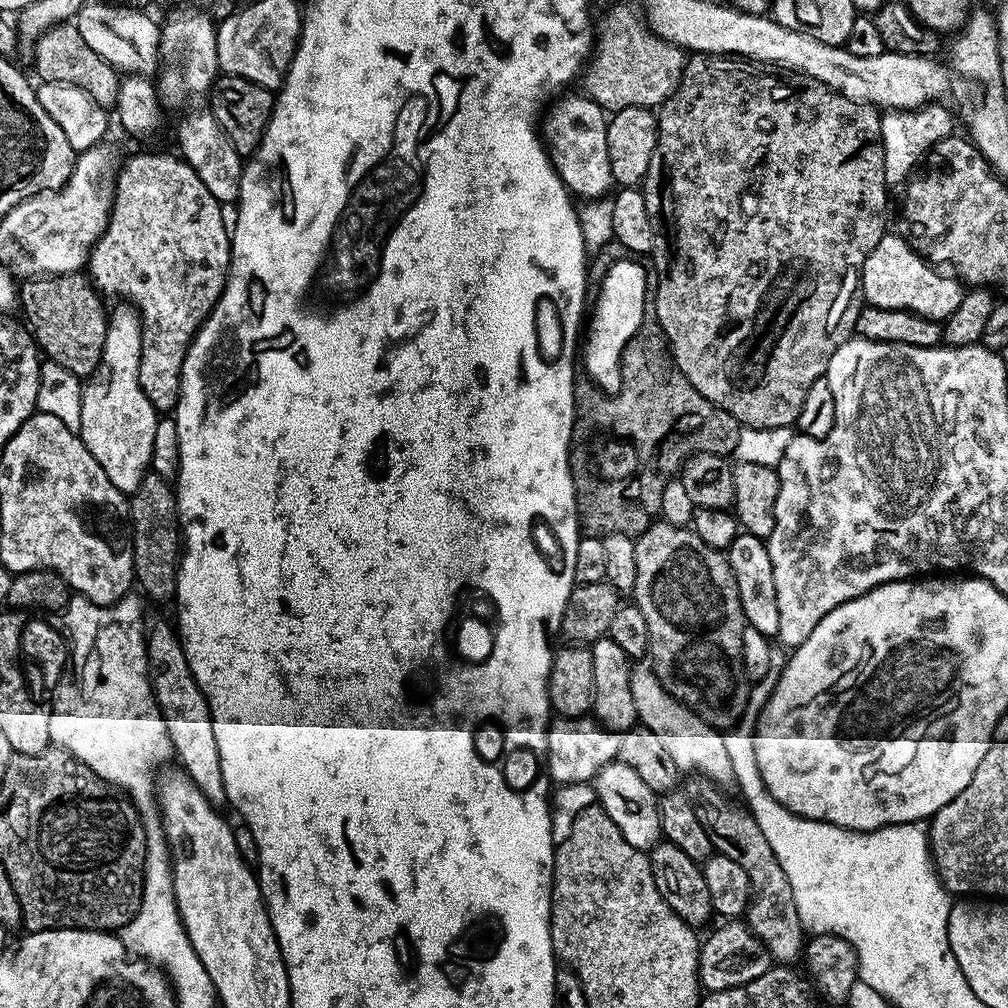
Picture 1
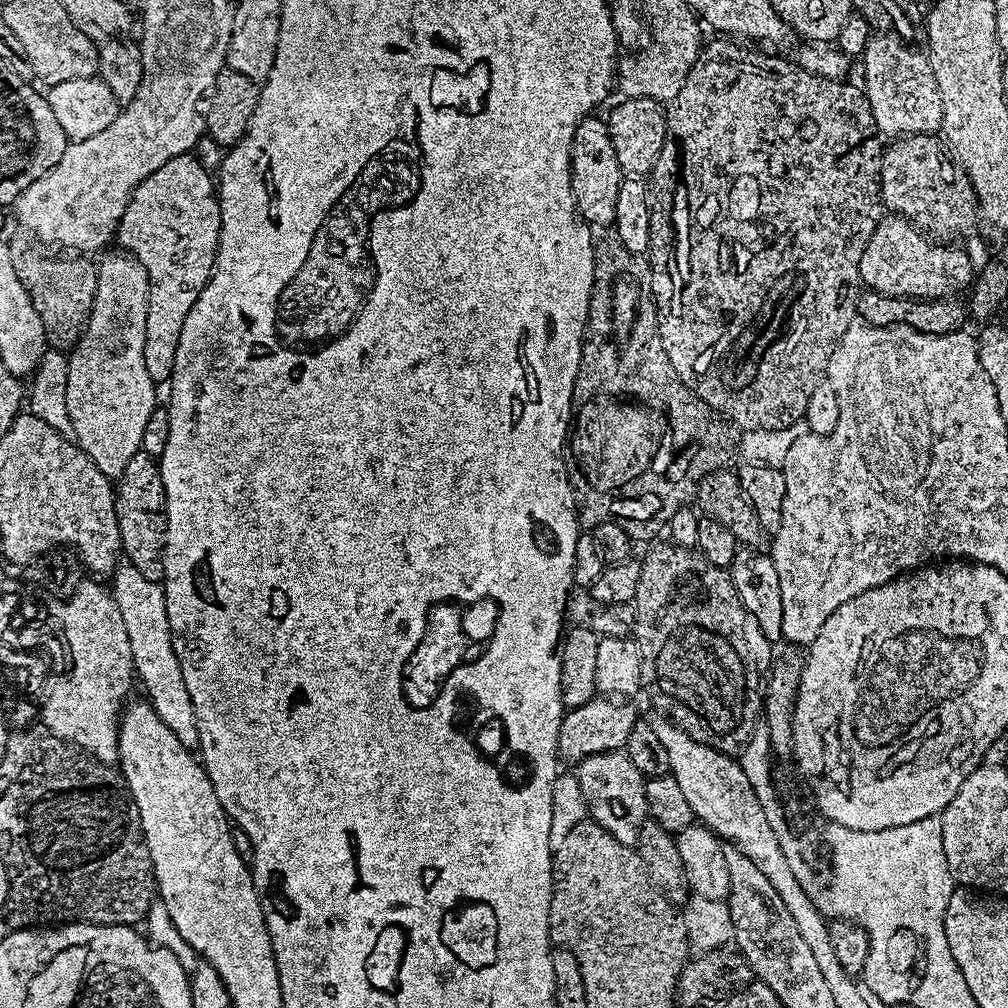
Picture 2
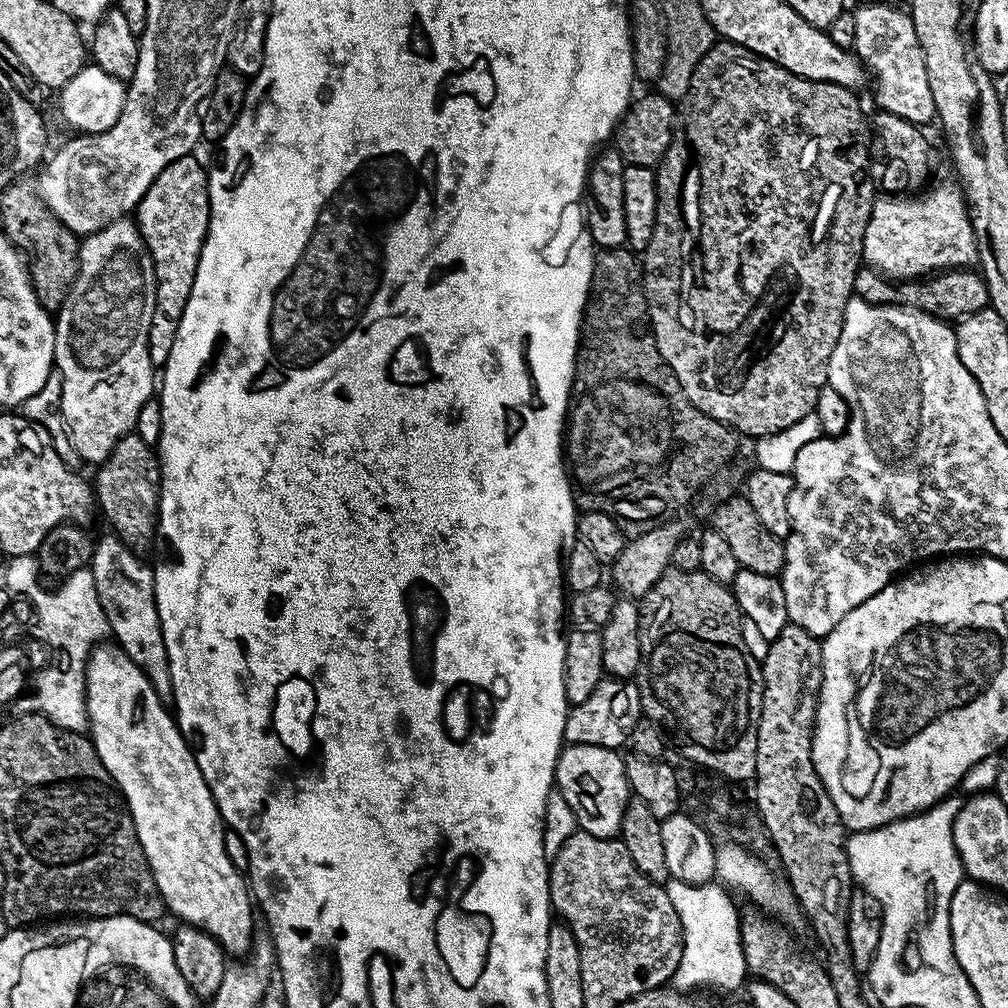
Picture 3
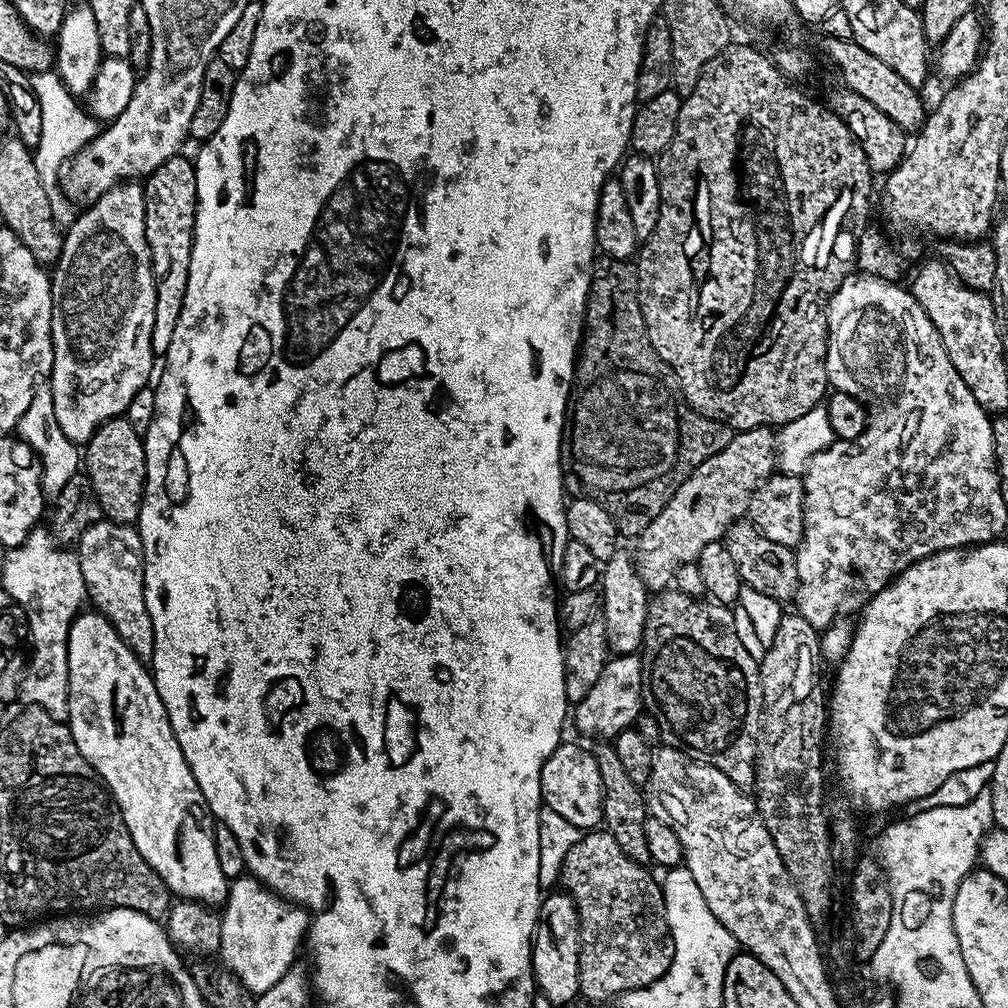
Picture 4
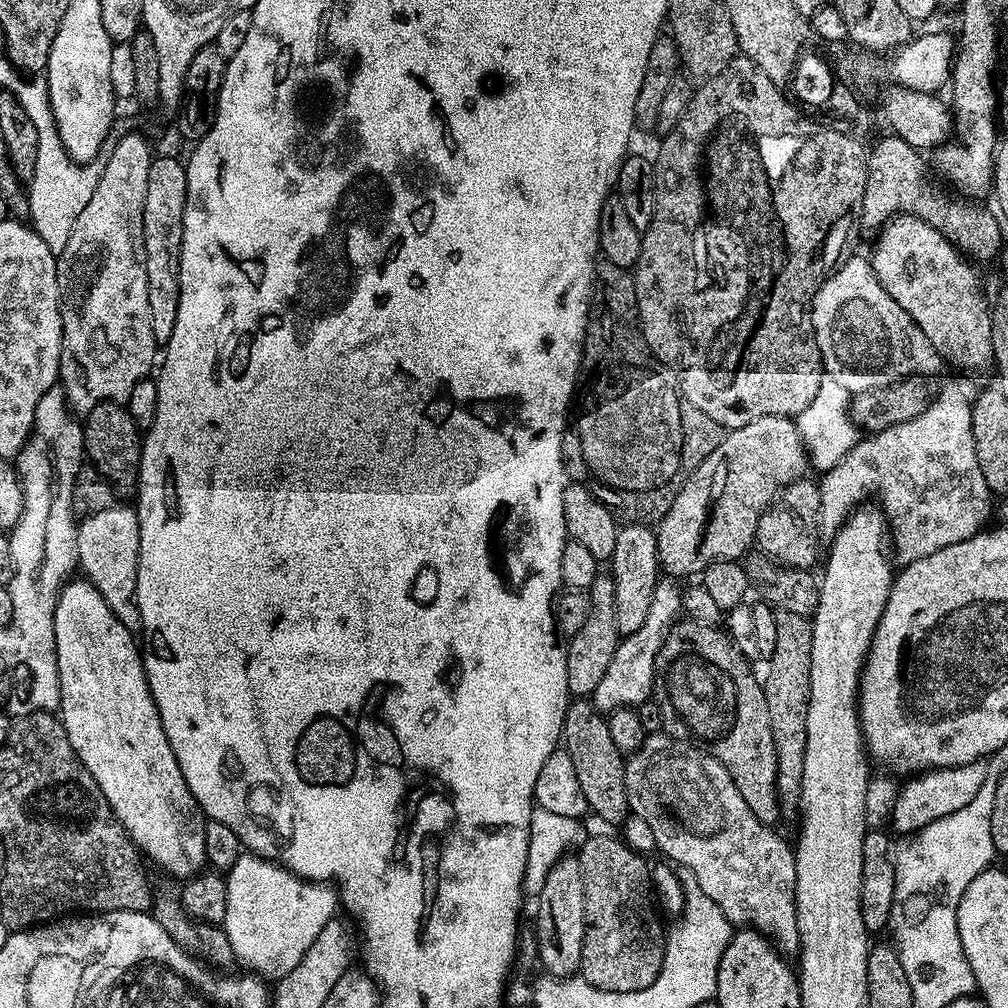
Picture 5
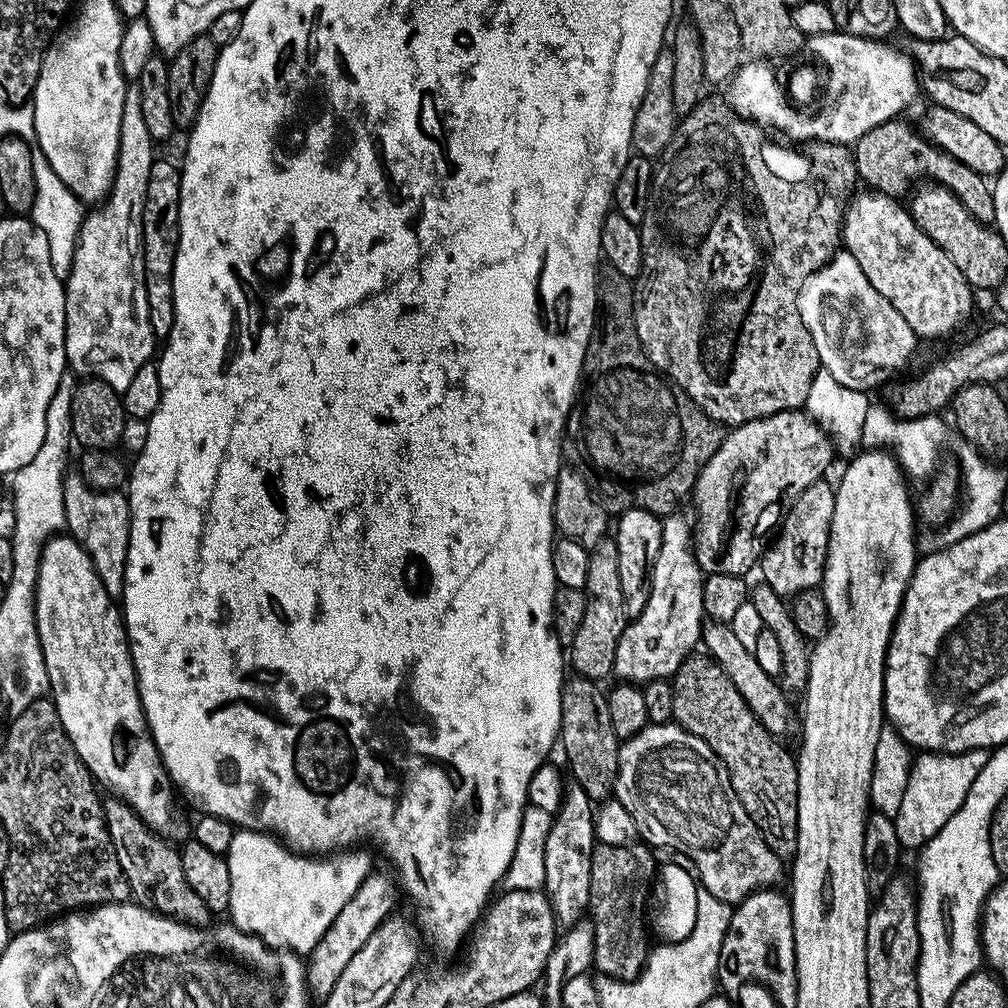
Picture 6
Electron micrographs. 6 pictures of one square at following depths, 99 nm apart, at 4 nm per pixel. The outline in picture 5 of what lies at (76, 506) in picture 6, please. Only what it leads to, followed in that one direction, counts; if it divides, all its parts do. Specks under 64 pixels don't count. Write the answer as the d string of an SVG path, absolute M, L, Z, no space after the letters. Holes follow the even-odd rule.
M117 502L106 510L98 510L77 523L78 568L83 579L89 580L98 594L102 594L106 606L110 606L118 622L136 634L140 632L140 611L136 605L140 517L135 507L123 508L122 504Z

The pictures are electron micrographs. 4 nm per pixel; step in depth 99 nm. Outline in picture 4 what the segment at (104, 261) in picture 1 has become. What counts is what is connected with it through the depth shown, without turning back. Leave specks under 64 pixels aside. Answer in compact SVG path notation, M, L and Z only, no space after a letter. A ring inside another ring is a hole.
M184 154L171 156L146 177L143 186L146 242L152 255L152 273L156 275L152 355L163 358L168 353L170 338L174 338L174 326L178 326L182 302L186 298L192 235L196 221L195 163L189 157L187 160Z

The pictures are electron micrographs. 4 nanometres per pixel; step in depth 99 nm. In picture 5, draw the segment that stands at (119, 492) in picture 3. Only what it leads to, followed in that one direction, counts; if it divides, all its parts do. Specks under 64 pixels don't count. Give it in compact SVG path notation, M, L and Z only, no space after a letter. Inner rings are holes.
M107 400L90 410L82 420L84 454L87 463L96 468L121 493L137 487L140 479L142 436L123 403Z

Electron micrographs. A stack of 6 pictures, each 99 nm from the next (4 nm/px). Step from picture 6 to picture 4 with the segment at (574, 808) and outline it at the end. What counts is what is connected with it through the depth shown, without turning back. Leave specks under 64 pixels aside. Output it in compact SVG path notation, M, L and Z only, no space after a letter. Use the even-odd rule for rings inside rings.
M563 890L549 891L547 895L541 899L540 913L538 914L538 922L536 923L536 932L532 935L532 977L536 980L536 987L539 995L546 997L554 1006L572 1004L575 1000L578 1000L578 997L580 996L580 919L578 918L578 910L576 909L575 902L573 902L571 896Z

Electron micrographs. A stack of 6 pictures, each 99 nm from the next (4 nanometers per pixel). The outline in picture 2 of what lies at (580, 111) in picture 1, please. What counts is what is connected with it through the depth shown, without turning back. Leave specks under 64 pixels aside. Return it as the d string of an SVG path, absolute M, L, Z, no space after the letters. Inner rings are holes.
M599 115L586 116L576 128L572 139L572 196L576 200L576 215L585 225L611 229L615 225L614 210L618 207L618 186L622 173L610 142L608 125Z

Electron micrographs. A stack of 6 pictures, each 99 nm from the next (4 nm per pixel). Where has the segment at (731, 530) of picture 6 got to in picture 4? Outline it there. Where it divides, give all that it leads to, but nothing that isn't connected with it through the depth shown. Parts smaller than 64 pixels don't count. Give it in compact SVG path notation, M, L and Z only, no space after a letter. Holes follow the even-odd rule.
M771 427L737 431L732 441L721 452L714 454L712 458L706 458L706 462L702 462L702 466L698 466L690 474L690 478L682 482L682 486L678 486L662 514L658 514L658 518L654 518L650 526L646 526L640 532L640 549L635 549L634 559L638 576L648 587L649 593L659 594L665 591L673 583L680 566L696 562L698 554L702 554L702 550L706 550L710 542L723 540L731 524L745 519L754 490L758 490L762 481L776 471L776 432Z

